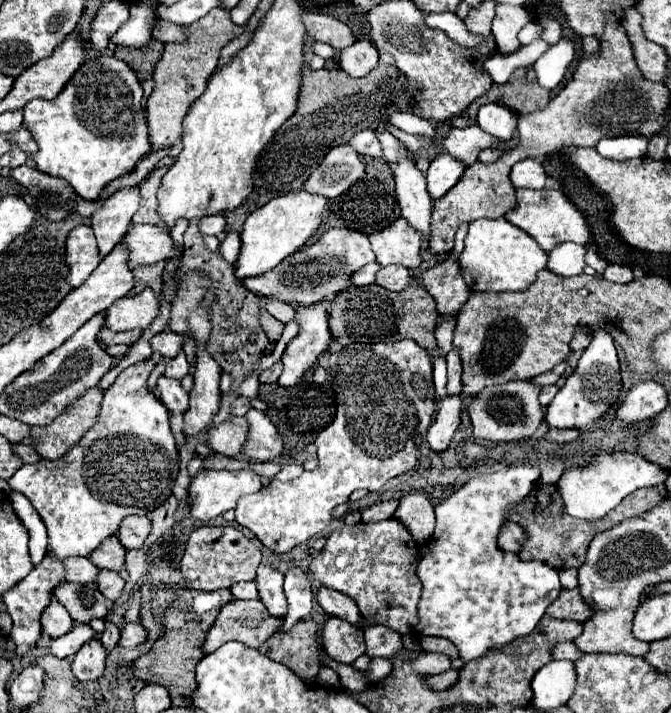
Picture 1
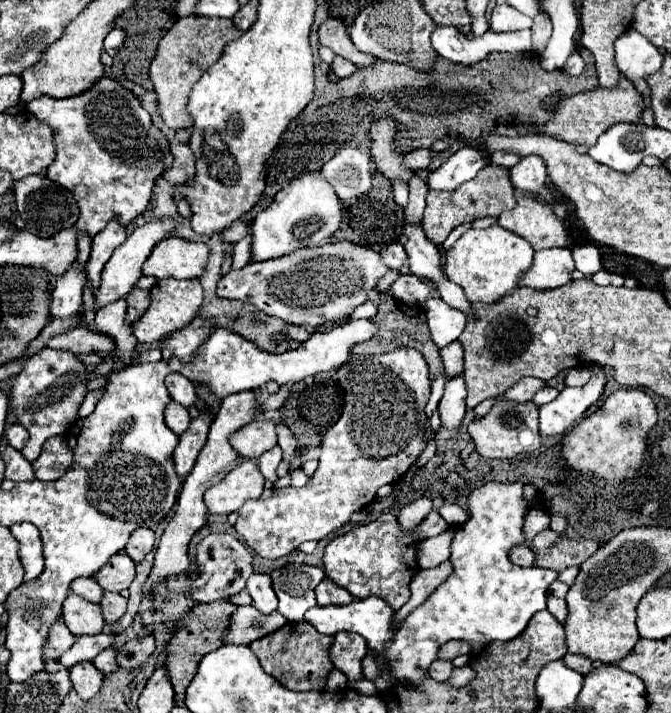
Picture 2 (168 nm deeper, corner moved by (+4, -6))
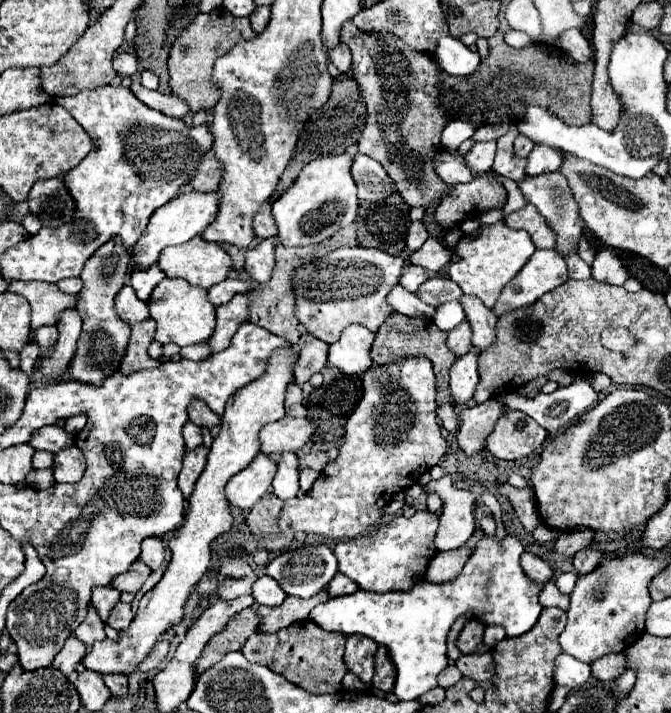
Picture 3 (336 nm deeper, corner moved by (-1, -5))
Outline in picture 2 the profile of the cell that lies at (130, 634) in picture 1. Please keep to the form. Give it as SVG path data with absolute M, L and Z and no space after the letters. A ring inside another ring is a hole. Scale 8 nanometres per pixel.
M145 635L145 637L135 637L133 641L127 641L121 651L117 651L117 663L119 667L131 667L137 669L147 663L151 653L155 651L155 637Z

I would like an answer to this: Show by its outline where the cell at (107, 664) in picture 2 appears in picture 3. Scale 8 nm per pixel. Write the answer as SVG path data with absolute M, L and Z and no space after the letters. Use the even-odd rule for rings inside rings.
M104 674L104 682L110 688L112 696L124 696L128 692L128 676L126 674Z

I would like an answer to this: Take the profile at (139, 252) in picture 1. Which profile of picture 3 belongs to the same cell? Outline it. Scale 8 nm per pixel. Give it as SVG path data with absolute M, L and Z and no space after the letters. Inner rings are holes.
M198 236L180 246L168 246L162 250L158 266L168 278L184 278L190 284L208 290L228 278L232 260L220 244L206 242Z

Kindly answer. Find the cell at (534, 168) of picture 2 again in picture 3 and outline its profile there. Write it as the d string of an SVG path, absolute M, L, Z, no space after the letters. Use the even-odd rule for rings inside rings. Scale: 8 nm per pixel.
M536 144L534 150L530 152L530 156L526 158L526 176L540 176L540 174L548 174L548 172L556 172L560 168L560 160L562 160L562 152L552 148L552 146L544 146L544 144Z

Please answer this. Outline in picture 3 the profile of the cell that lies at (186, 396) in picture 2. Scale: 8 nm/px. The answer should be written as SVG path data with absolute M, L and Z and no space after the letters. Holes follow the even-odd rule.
M194 398L194 400L190 402L190 406L188 406L188 416L190 416L190 420L192 420L194 424L206 426L206 428L210 428L210 426L214 426L214 424L220 422L218 414L214 414L214 412L206 406L206 402L200 400L200 398Z

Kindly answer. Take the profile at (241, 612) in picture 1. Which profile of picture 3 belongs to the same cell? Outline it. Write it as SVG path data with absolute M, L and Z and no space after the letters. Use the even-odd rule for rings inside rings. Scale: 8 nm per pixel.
M326 588L316 594L314 598L308 598L308 600L300 600L300 598L292 598L288 596L278 608L268 608L268 606L258 606L258 616L260 616L260 624L258 624L258 632L278 632L298 620L306 620L310 610L320 604L320 602L326 602L328 600L328 594L326 594Z

